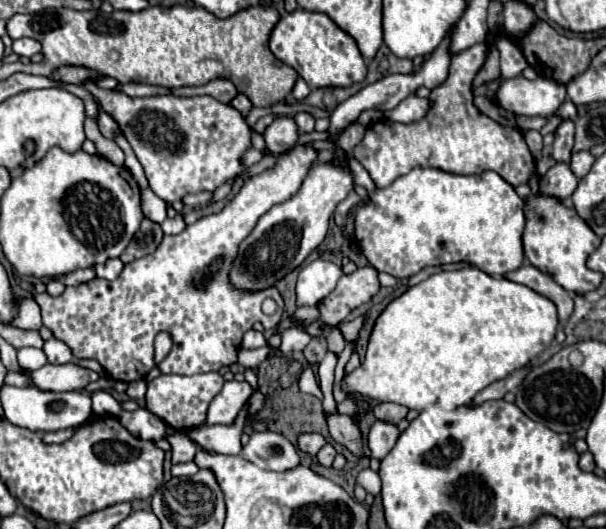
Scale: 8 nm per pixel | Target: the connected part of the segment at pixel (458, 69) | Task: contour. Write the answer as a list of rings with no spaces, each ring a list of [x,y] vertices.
[[[467,51],[451,59],[449,77],[441,87],[431,91],[431,109],[421,121],[403,125],[383,119],[365,131],[363,141],[353,149],[353,157],[369,171],[377,187],[389,187],[397,177],[409,173],[417,165],[457,175],[495,171],[515,187],[529,183],[535,173],[535,161],[523,133],[513,127],[499,125],[473,105],[473,95],[465,91],[465,65]]]

